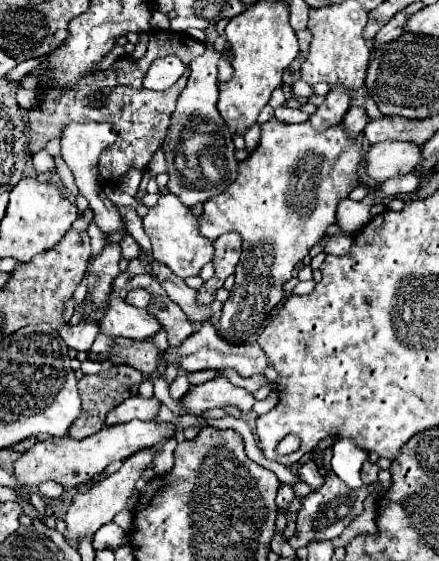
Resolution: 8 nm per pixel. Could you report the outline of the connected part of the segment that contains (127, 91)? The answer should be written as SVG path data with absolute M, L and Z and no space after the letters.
M153 30L149 34L147 54L139 60L131 60L129 56L123 56L117 62L113 62L109 70L91 72L83 80L79 80L79 84L75 86L41 84L37 88L39 104L27 112L29 154L43 150L51 138L61 138L63 126L67 122L95 120L95 122L109 122L117 132L117 140L111 146L107 146L99 156L99 174L103 176L103 180L107 184L115 184L131 168L145 170L153 154L163 144L163 138L169 128L169 118L175 110L175 104L183 86L187 86L189 72L185 72L171 88L163 92L153 92L143 88L143 76L155 58L175 54L181 58L181 62L189 64L193 58L203 54L203 50L205 50L205 44L193 40L189 34L181 34L173 30Z

